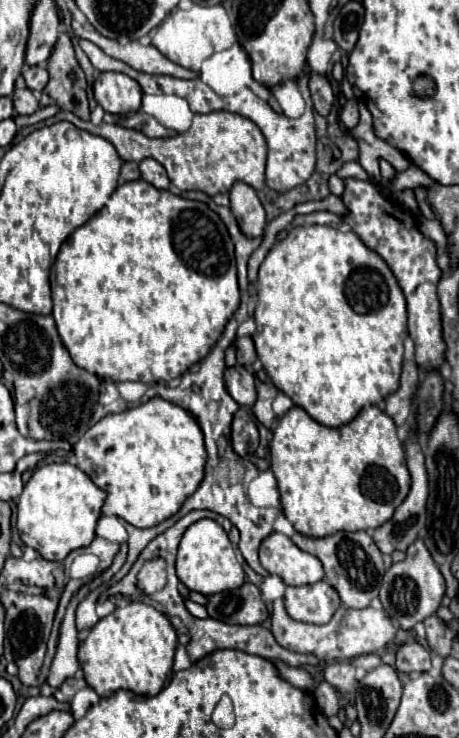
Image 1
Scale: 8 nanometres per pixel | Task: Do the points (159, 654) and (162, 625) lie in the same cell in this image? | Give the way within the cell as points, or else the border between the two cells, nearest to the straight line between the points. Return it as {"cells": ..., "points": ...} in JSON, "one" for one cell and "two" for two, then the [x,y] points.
{"cells":"one","points":[[167,648],[170,641]]}

